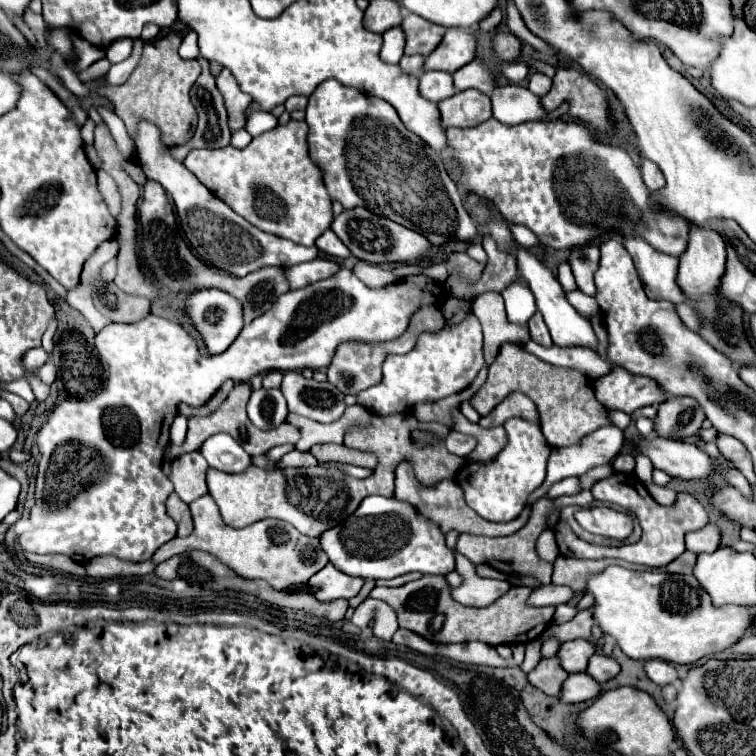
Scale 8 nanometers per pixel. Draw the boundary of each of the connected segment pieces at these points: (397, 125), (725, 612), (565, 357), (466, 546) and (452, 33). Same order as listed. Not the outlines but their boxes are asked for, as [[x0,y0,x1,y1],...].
[[306,79,478,245],[586,567,752,663],[524,341,612,379],[458,499,554,581],[424,29,476,73]]

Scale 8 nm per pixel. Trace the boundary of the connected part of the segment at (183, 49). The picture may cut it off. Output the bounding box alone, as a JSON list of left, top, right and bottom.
[180,31,200,59]

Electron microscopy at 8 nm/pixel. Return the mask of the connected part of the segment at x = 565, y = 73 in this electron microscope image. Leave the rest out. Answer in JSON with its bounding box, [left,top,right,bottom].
[540,69,608,131]

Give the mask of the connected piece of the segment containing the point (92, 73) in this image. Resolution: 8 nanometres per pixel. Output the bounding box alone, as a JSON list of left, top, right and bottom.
[78,57,110,81]

